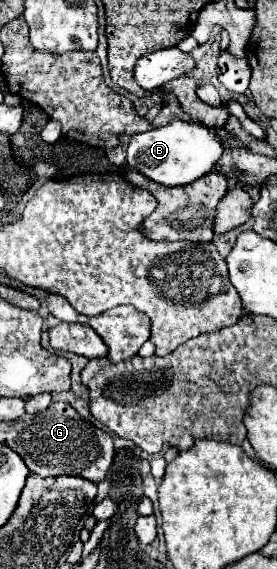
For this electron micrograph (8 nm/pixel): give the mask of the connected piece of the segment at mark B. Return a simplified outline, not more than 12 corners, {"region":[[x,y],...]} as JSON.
{"region":[[184,118],[134,134],[126,164],[158,184],[212,172],[218,128]]}

